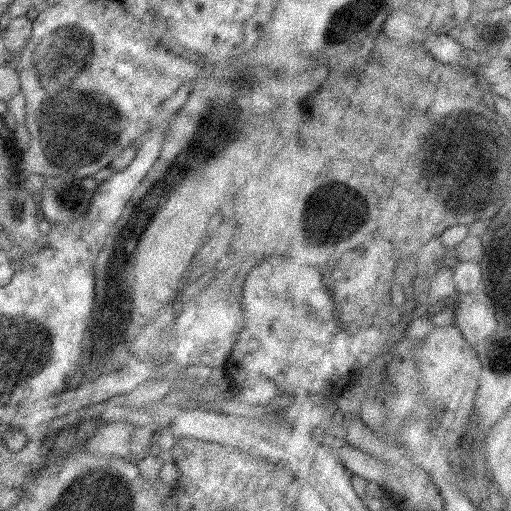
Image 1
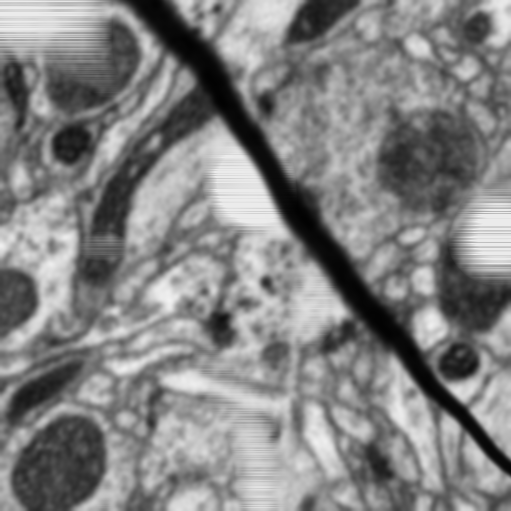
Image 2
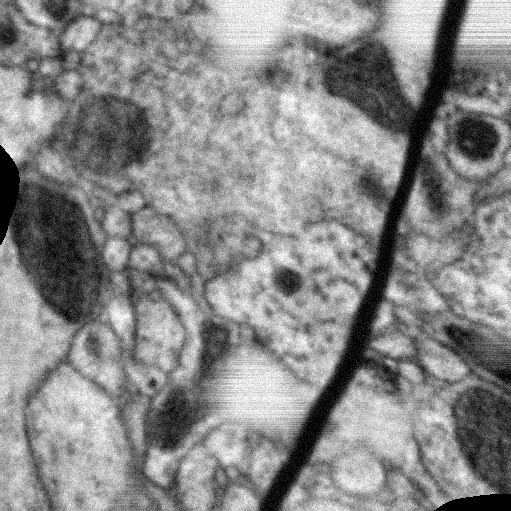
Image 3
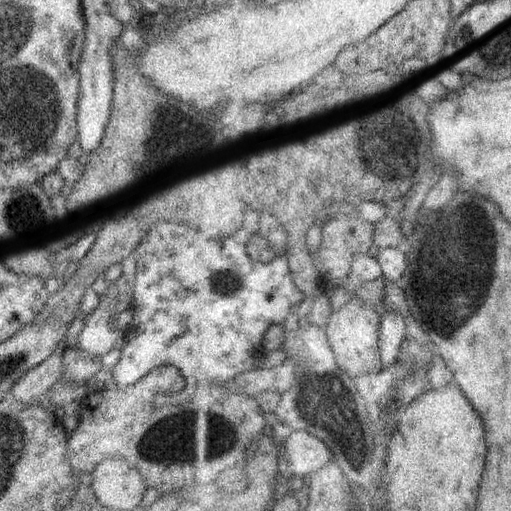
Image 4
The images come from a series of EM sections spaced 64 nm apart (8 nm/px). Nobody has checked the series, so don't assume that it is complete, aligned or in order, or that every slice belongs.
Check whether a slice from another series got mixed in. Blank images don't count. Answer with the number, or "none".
none

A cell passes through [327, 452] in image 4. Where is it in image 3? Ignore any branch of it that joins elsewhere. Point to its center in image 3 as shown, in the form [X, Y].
[226, 443]

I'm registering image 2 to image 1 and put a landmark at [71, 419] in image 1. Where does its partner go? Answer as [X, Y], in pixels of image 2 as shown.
[49, 369]

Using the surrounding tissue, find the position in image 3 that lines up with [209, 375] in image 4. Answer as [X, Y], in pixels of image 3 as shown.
[311, 374]

